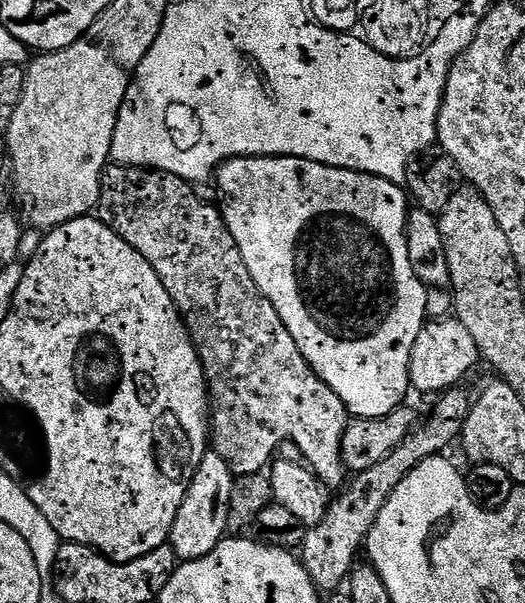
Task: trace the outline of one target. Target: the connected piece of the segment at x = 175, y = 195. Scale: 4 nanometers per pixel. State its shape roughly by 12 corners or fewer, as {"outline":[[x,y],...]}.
{"outline":[[111,163],[96,216],[156,270],[235,477],[291,439],[348,480],[344,402],[221,211]]}

